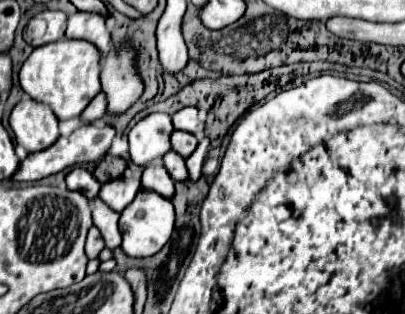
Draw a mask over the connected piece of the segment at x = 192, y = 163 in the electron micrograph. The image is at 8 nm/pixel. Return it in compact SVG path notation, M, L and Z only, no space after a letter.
M203 137L197 145L197 149L191 153L191 157L187 157L187 169L189 169L189 177L191 181L197 181L201 177L201 169L203 169L203 161L207 157L209 151L209 137Z

